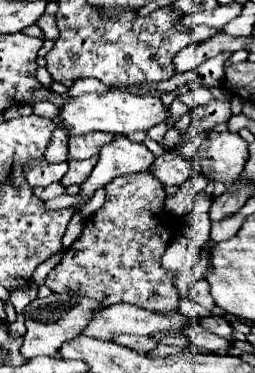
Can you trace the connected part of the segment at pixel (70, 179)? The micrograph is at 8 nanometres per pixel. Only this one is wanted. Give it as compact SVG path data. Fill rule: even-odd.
M91 157L91 159L83 159L83 161L79 161L79 159L69 161L69 171L63 175L61 185L69 187L69 185L79 185L79 183L83 183L83 181L91 175L91 169L95 167L97 159L99 159L99 157Z

